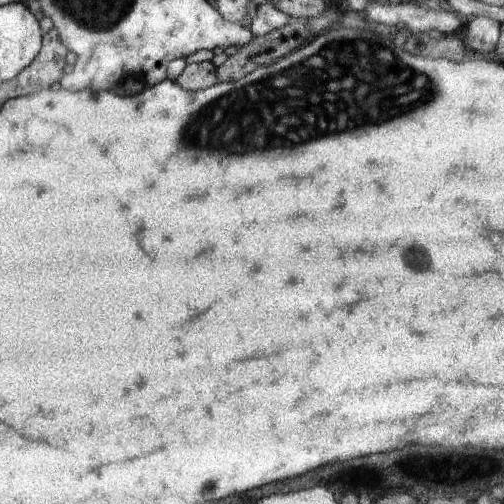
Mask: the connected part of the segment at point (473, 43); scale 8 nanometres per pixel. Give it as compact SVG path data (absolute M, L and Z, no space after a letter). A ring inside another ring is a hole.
M476 16L465 24L468 29L466 42L474 52L490 54L492 50L495 50L501 31L499 22L488 18L488 16Z

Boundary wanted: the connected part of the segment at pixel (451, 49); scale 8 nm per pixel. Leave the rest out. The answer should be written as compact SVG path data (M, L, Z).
M408 32L404 50L412 56L442 58L456 63L467 59L464 44L456 36L431 38L428 33Z

